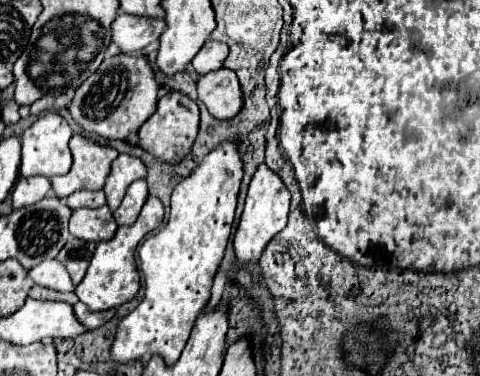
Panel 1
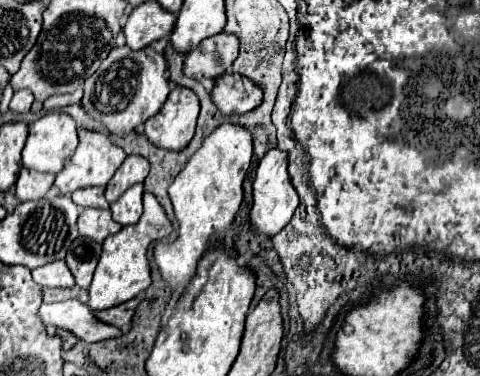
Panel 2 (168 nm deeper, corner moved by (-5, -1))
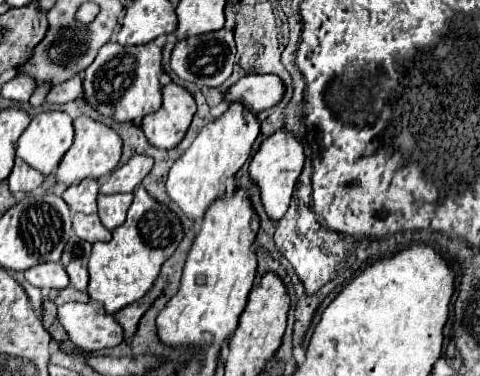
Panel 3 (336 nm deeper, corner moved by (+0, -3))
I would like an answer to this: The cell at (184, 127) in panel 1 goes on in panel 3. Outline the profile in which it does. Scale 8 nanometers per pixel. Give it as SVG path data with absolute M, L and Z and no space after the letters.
M169 82L163 86L163 104L157 112L143 118L143 132L155 148L175 148L195 114L195 98L183 86Z

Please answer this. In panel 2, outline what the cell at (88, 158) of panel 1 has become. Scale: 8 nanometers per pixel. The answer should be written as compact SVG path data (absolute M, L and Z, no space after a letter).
M78 128L78 138L80 144L72 156L72 160L66 164L66 168L56 176L54 186L60 190L60 194L70 196L74 190L78 188L88 188L88 186L106 186L110 182L110 178L114 176L114 172L118 170L118 166L124 162L126 154L122 148L118 148L116 144L110 142L110 138L102 132L90 132L86 128Z

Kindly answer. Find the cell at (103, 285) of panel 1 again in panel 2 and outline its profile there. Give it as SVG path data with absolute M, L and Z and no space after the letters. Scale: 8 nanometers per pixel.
M146 192L144 194L144 214L140 216L140 220L132 226L124 226L118 234L108 236L102 244L102 256L96 266L92 284L88 288L90 310L106 310L106 308L118 306L118 304L128 302L128 300L136 298L138 294L142 294L150 286L150 266L148 266L148 258L146 258L148 246L152 242L168 236L170 232L172 232L172 224L166 218L164 208L156 200L156 196Z

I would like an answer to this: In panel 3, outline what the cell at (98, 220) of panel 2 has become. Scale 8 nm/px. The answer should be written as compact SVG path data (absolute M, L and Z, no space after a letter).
M73 214L73 230L81 240L91 244L111 240L111 232L101 224L97 214Z

